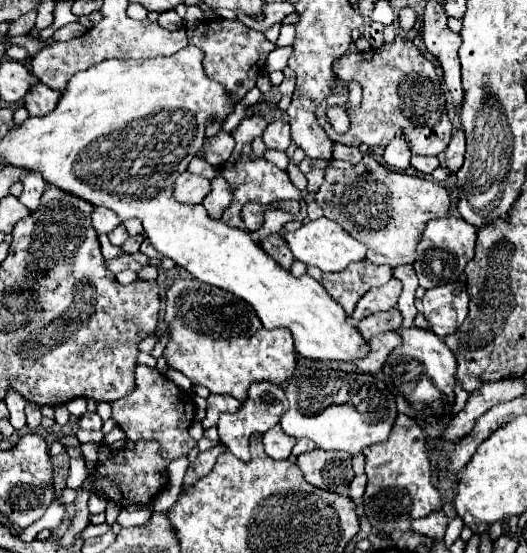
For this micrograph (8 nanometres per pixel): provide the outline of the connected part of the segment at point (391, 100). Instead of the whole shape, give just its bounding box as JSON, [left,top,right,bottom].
[316,36,452,156]

